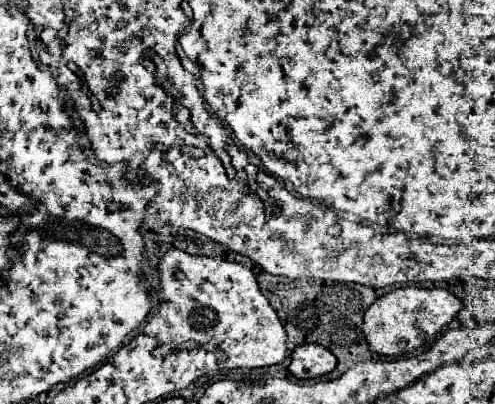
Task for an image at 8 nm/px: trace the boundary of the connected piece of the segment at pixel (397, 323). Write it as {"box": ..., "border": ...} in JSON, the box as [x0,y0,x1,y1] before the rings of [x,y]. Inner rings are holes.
{"box":[364,287,464,355],"border":[[[404,287],[394,289],[364,313],[364,335],[374,353],[380,355],[404,355],[414,349],[426,345],[426,341],[434,339],[452,319],[456,319],[462,311],[464,303],[446,289],[420,289],[420,287]]]}

